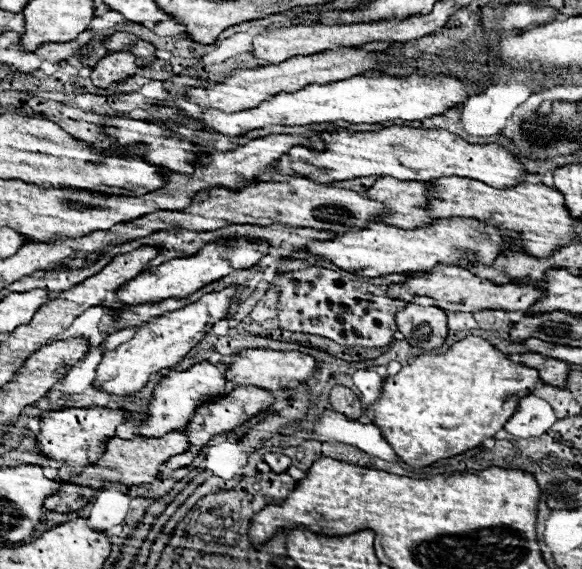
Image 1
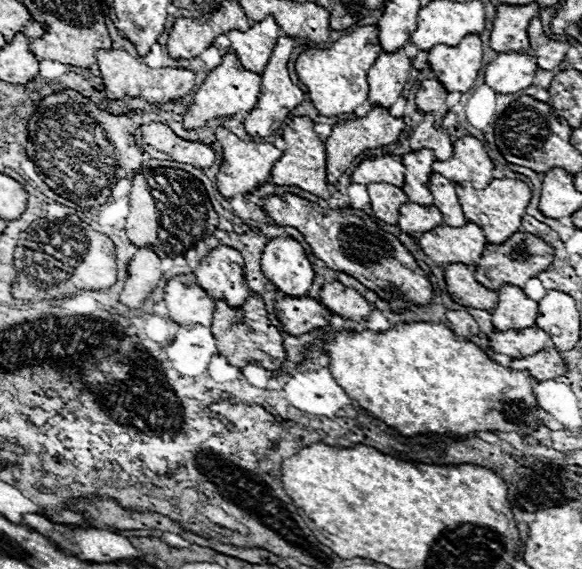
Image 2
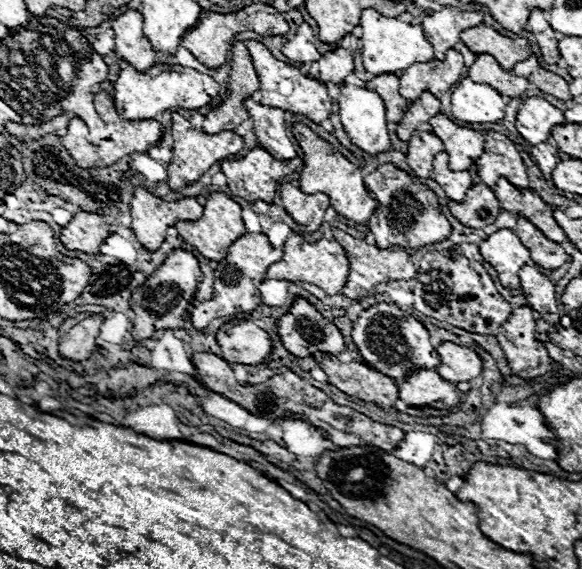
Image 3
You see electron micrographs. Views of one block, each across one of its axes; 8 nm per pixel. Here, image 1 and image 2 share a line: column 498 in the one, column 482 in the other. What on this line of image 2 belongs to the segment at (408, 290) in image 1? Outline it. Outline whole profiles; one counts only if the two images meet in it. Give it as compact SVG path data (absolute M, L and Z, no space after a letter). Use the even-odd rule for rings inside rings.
M464 264L444 266L444 282L450 298L466 308L494 310L498 306L498 292L476 282L472 270Z

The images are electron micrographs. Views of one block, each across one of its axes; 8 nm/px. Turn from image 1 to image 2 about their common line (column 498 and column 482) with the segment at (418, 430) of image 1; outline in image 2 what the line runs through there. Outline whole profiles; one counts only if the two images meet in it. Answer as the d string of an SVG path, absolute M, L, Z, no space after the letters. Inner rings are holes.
M412 322L398 324L388 332L342 330L324 344L324 350L330 358L328 370L332 372L332 378L352 400L356 400L354 404L404 436L456 432L464 438L478 430L500 430L528 436L540 426L538 404L532 394L532 376L492 362L474 342L456 340L454 332L444 324Z

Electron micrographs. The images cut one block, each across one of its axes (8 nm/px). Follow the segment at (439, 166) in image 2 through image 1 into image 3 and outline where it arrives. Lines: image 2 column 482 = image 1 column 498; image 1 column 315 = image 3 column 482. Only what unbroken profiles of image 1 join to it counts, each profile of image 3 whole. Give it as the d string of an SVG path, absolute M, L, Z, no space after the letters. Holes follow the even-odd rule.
M498 132L484 134L484 152L476 160L476 172L490 188L500 180L510 180L516 188L528 190L526 166L510 138Z

